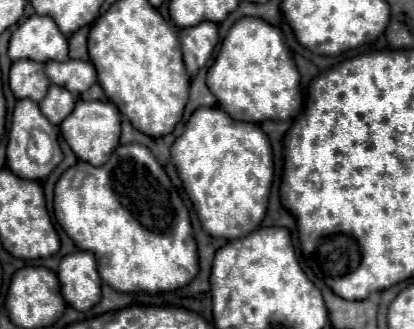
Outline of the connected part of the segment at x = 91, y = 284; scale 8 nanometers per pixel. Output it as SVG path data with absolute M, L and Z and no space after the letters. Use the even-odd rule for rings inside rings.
M74 252L62 258L58 280L64 300L76 310L90 310L102 298L102 282L96 270L96 258L90 252Z

